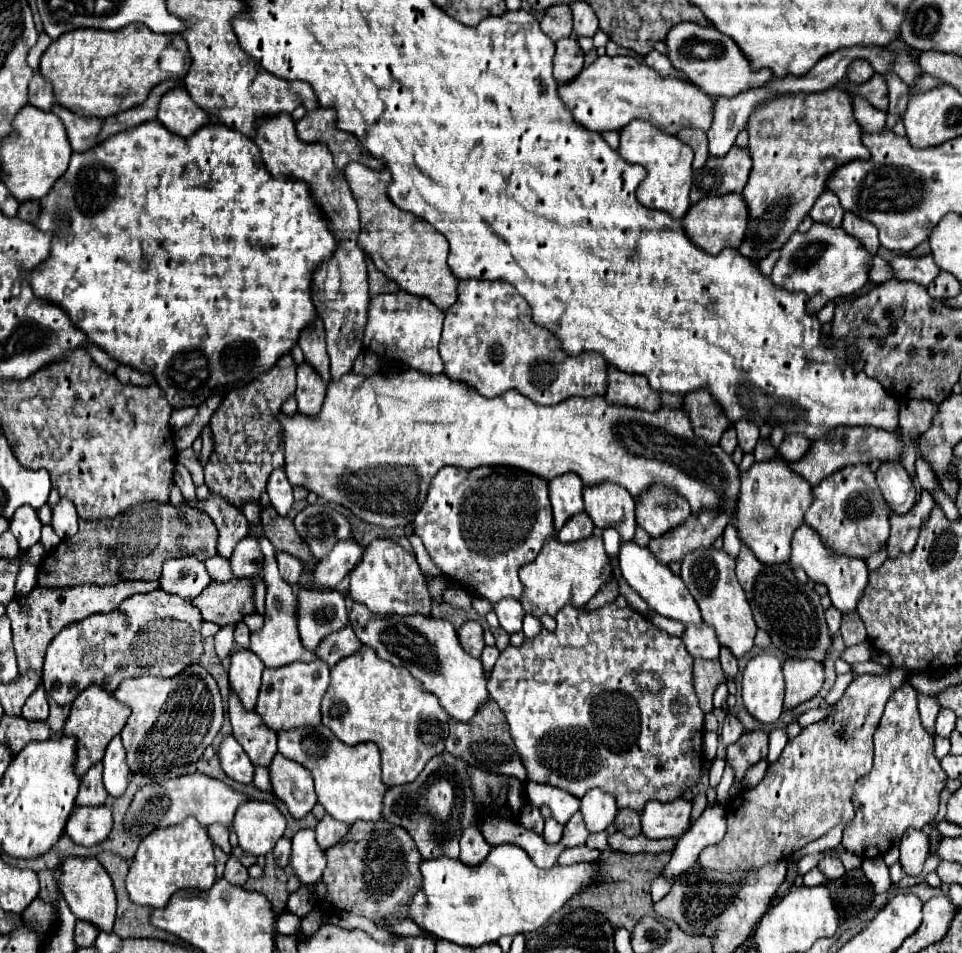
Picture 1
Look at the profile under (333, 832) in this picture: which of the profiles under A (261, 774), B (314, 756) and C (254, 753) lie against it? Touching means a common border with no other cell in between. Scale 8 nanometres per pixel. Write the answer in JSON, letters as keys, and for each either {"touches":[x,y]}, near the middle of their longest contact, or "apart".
{"A":"apart","B":{"touches":[337,820]},"C":"apart"}

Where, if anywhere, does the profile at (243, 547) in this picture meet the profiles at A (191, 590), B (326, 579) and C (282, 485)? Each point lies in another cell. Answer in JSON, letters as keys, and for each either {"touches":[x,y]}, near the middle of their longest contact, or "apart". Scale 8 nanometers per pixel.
{"A":"apart","B":"apart","C":"apart"}

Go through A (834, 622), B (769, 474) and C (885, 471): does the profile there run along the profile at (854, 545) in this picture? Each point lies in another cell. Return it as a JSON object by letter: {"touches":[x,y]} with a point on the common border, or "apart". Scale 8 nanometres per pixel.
{"A":"apart","B":{"touches":[809,505]},"C":{"touches":[881,493]}}

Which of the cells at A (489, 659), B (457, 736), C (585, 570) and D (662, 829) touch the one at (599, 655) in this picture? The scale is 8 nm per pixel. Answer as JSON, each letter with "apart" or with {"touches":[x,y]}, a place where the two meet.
{"A":{"touches":[495,663]},"B":{"touches":[511,737]},"C":{"touches":[565,607]},"D":{"touches":[660,802]}}

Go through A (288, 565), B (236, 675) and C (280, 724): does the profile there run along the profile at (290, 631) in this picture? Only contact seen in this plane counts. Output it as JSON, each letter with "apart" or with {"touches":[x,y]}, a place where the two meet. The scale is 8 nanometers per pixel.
{"A":{"touches":[283,579]},"B":{"touches":[258,657]},"C":{"touches":[291,663]}}

